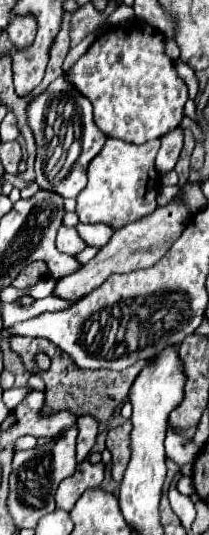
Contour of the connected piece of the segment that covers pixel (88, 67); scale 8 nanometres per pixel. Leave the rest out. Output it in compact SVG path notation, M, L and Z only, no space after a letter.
M140 19L110 27L68 71L70 83L94 105L94 121L104 135L140 145L180 125L188 89L164 53L162 39L158 29Z

